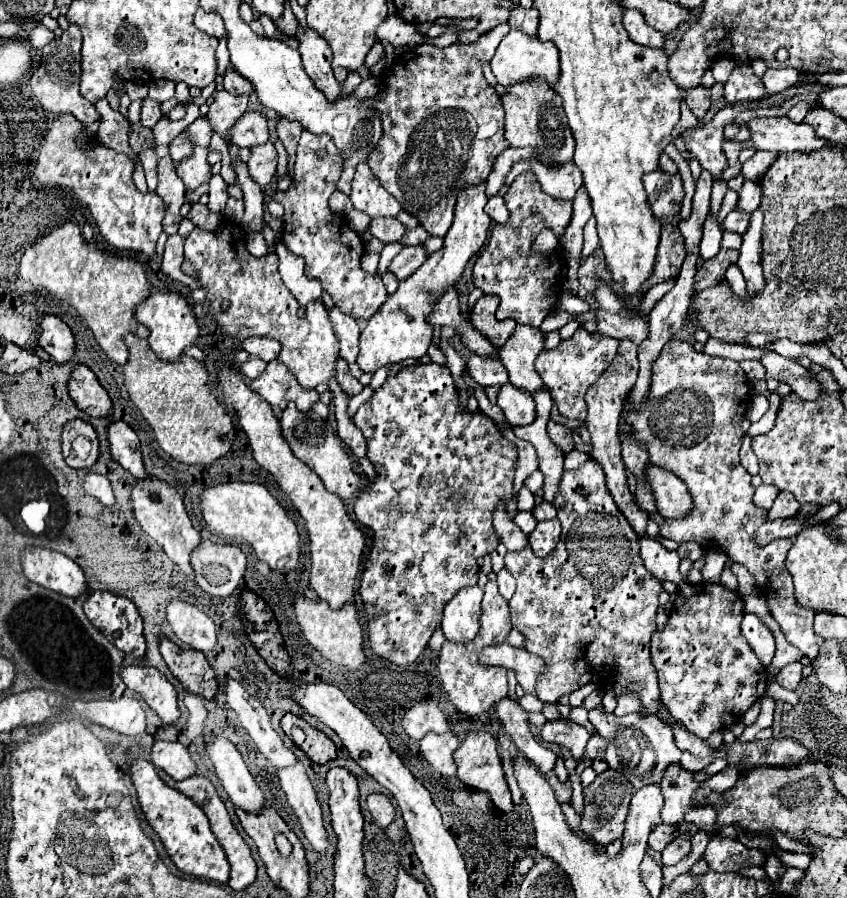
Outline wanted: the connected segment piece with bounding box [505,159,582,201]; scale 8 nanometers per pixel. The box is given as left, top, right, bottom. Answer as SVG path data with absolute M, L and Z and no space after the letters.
M534 159L516 162L508 172L505 184L509 186L519 174L528 170L534 173L545 193L560 201L574 201L574 195L582 183L580 169L574 163L564 165L560 169L548 169Z

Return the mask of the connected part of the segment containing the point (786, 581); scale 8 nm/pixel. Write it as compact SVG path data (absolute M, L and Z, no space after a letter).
M672 339L668 345L664 345L664 351L656 359L652 371L654 373L652 373L652 387L650 387L648 403L640 411L628 413L626 419L628 419L628 423L632 423L632 429L636 431L636 439L644 439L644 443L648 443L650 459L658 467L668 469L674 475L678 475L686 483L688 491L694 497L694 511L686 519L666 521L660 527L662 537L674 539L676 543L696 541L700 545L718 545L724 549L728 559L732 559L734 563L742 563L758 581L756 585L760 589L760 595L766 597L768 607L770 607L774 619L778 621L782 633L786 635L788 643L798 647L806 657L814 659L818 655L824 639L820 639L814 633L812 621L814 621L816 613L812 613L812 609L802 607L798 603L798 599L794 595L792 575L788 575L788 571L786 571L786 553L792 545L792 539L774 539L764 547L758 547L754 541L754 531L768 519L768 511L754 505L754 501L752 501L754 485L750 483L752 475L740 465L740 457L738 457L738 451L742 445L740 423L748 409L748 395L746 395L746 399L740 399L736 395L736 381L730 381L730 383L726 381L726 359L716 359L706 353L700 353L688 341Z

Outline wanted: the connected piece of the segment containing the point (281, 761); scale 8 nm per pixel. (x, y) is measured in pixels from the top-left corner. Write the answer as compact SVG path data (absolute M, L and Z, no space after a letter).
M238 681L226 683L226 697L228 705L238 713L240 725L252 737L258 751L274 763L274 767L282 769L298 763L298 757L282 743L278 733L272 729L268 713L256 697L252 697Z

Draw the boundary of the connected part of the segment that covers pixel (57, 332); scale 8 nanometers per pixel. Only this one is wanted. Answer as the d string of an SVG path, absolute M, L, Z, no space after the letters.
M46 315L40 319L42 335L40 335L40 347L54 357L58 365L66 365L76 357L76 341L72 329L54 315Z

